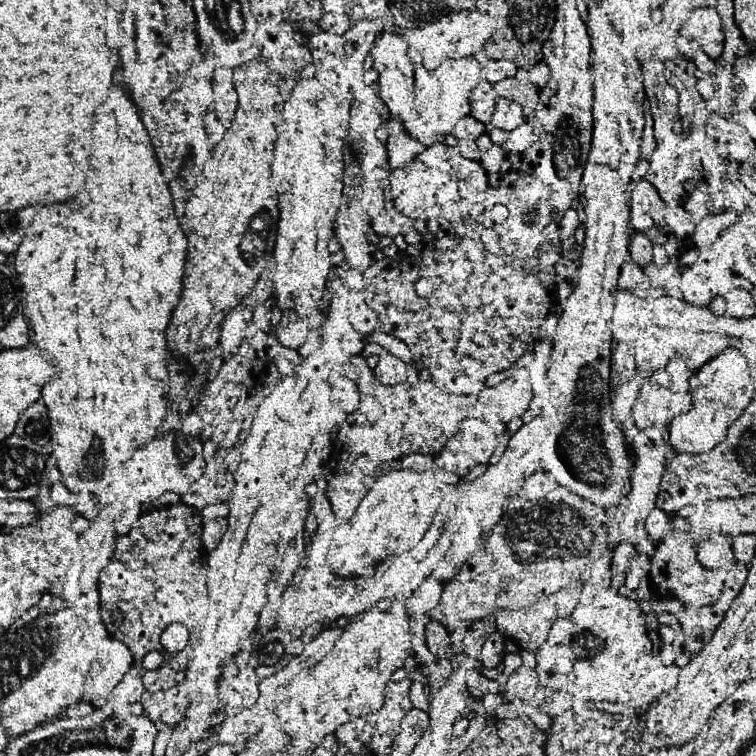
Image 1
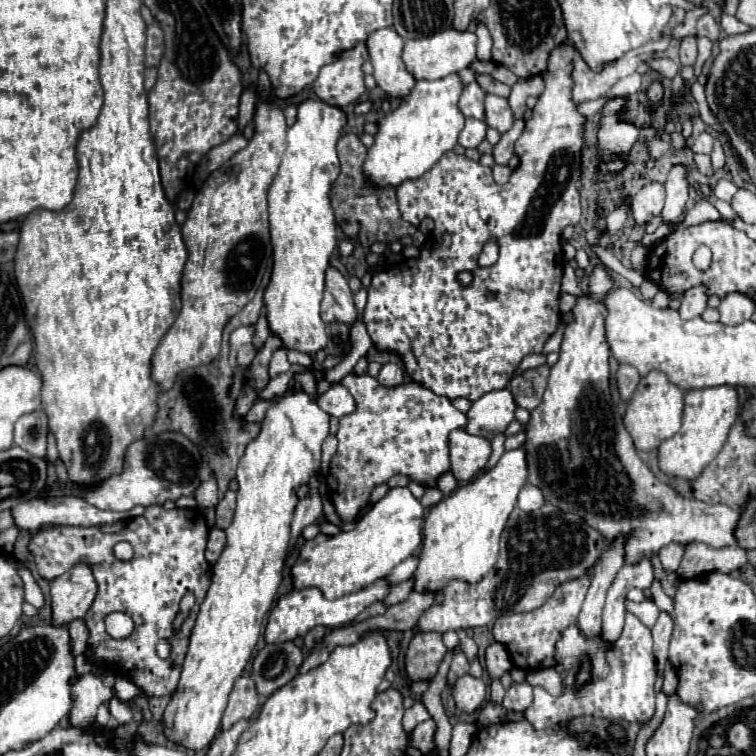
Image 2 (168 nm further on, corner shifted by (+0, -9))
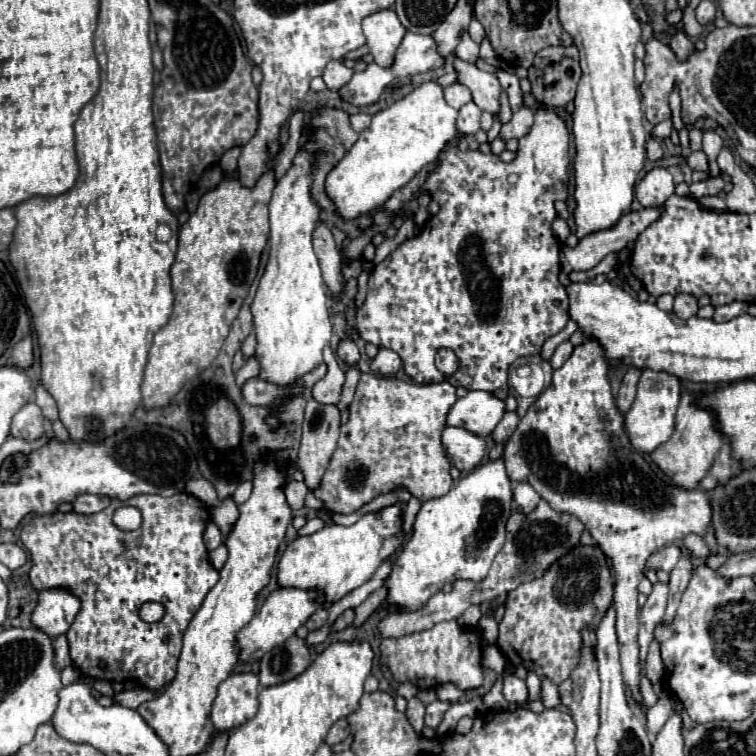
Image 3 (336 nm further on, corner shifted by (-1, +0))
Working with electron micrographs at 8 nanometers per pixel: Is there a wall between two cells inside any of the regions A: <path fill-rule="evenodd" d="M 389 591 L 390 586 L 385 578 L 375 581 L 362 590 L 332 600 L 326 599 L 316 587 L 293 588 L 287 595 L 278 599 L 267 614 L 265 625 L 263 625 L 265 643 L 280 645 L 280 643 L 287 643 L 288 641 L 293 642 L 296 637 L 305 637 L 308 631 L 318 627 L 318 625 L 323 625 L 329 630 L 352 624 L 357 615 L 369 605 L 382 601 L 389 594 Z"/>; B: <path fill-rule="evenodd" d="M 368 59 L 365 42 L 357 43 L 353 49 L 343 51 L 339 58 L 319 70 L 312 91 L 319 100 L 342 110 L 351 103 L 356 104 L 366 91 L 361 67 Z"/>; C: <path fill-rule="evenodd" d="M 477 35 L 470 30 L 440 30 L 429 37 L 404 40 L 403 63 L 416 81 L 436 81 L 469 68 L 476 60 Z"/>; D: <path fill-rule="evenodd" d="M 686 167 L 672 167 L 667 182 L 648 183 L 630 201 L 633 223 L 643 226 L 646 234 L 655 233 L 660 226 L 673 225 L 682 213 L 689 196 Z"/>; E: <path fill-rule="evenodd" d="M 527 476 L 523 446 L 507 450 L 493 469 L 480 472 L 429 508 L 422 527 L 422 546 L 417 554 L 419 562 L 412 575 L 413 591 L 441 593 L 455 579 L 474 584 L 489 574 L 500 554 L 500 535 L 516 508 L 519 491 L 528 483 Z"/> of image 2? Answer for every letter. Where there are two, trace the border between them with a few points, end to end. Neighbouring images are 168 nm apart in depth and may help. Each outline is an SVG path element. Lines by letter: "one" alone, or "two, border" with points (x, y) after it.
A: one
B: one
C: one
D: two, border (664, 184), (665, 198), (662, 209), (644, 226)
E: one

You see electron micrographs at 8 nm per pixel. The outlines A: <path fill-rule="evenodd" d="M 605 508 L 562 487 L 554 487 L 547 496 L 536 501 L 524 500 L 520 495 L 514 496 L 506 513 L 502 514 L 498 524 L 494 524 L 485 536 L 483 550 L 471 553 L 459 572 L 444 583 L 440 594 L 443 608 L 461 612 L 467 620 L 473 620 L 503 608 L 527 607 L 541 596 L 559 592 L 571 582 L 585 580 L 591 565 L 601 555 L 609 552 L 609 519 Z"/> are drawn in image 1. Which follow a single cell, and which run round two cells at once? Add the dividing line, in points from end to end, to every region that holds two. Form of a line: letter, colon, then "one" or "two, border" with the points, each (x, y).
A: one

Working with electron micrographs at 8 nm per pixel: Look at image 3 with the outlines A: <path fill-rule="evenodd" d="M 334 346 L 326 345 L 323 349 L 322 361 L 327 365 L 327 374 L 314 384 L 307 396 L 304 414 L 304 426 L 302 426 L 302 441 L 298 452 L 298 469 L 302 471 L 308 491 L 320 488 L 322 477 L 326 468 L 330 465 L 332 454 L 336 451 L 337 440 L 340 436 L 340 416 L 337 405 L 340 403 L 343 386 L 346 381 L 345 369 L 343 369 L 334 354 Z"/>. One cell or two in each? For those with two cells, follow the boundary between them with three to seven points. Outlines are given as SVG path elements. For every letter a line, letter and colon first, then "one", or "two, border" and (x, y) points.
A: two, border (309, 395), (321, 403), (336, 405)

